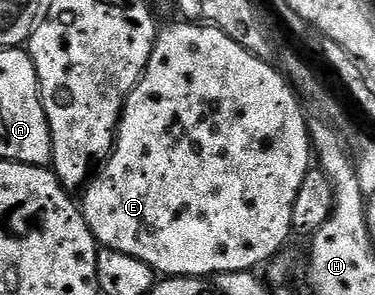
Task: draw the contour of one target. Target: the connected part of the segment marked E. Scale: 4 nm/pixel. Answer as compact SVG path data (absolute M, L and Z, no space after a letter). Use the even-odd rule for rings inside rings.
M182 23L186 25L165 25L158 30L152 55L142 72L136 87L126 97L122 115L118 118L118 131L114 148L100 168L91 176L80 197L80 208L95 241L103 249L115 249L124 255L132 255L154 269L155 274L166 277L196 277L210 279L219 273L245 273L257 270L257 265L267 262L283 252L286 240L294 229L292 211L296 195L300 195L300 183L304 183L312 168L312 146L308 117L302 114L302 105L295 86L285 76L273 69L270 61L261 61L252 51L244 51L214 25Z

